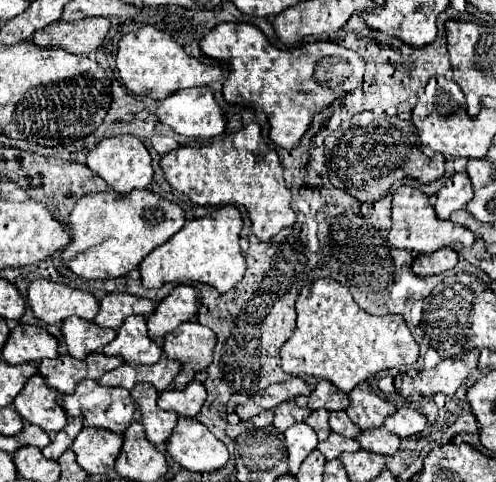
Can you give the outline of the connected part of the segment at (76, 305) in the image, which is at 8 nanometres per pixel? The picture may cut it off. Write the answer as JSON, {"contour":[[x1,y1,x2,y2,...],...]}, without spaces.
{"contour":[[45,278,29,284,27,306,33,310,35,318,45,324,61,324,67,316,93,320,97,312,97,300,93,294]]}

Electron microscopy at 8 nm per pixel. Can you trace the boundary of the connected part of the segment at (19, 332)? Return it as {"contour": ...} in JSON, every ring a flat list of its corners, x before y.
{"contour":[[17,324,9,340,3,346,3,360,7,364,23,364,23,362,41,362,43,358,57,358,57,340,39,326]]}

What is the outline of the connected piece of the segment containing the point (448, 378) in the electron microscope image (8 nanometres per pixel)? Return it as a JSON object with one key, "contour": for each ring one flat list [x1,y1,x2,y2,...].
{"contour":[[461,356,445,358,431,370,421,370,415,376,409,374,397,374,395,376,395,390,401,396,431,396,431,394,445,394,453,396,457,388,463,384,463,380,469,376,467,362,461,360]]}

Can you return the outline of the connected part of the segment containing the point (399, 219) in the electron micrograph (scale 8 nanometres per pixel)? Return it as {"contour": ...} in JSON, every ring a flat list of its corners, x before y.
{"contour":[[403,184,397,188,393,196,393,214,391,214,393,226,389,232,389,244,393,248,403,248,403,250,415,250,419,254,431,254,439,248,453,246,455,242,461,242,463,246,471,246,475,242,475,234,467,232,461,224,455,224,451,220,439,220,429,196,425,196,419,188]]}

